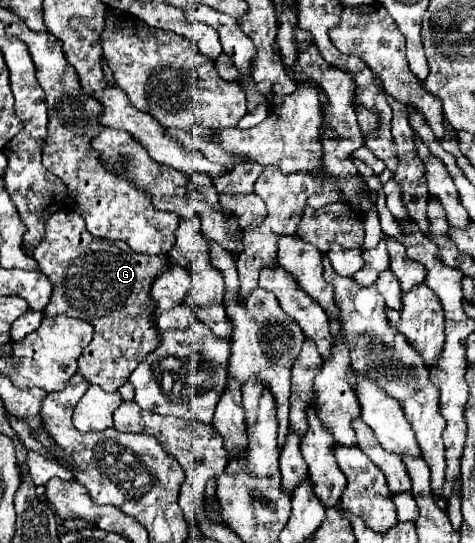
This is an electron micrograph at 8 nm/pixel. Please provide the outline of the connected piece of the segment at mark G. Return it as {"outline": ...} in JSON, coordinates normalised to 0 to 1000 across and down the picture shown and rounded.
{"outline":[[[131,387],[101,405],[97,442],[84,446],[80,457],[72,460],[72,479],[80,483],[80,494],[105,512],[114,527],[105,560],[97,564],[93,578],[97,582],[139,578],[139,582],[181,589],[198,600],[198,622],[177,641],[164,663],[164,685],[189,707],[206,707],[223,722],[244,722],[257,707],[269,703],[269,692],[303,663],[303,656],[316,652],[337,634],[337,608],[328,604],[328,589],[324,589],[328,564],[324,552],[316,549],[316,527],[324,508],[333,508],[333,497],[345,497],[356,488],[354,471],[295,468],[274,460],[265,446],[189,438],[189,427],[177,420],[177,405],[152,387]]]}

